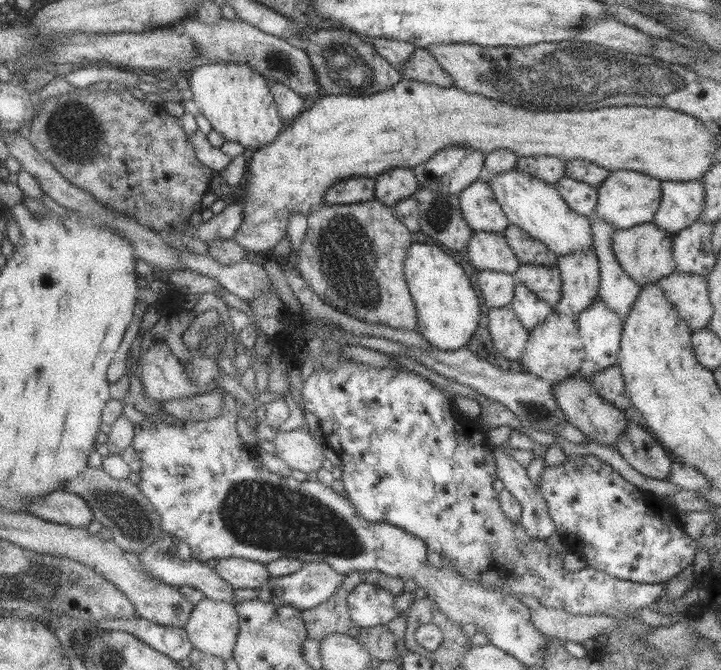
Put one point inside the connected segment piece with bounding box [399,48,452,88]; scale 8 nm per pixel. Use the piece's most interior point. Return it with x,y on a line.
422,66

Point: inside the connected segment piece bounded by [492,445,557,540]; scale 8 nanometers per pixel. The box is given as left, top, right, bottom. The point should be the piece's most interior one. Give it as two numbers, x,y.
535,517

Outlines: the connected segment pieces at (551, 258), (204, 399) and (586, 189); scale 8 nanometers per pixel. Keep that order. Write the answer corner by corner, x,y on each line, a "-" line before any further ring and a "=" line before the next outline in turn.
511,224
503,233
507,244
516,256
516,259
522,264
542,265
546,267
556,267
559,257
554,255
540,240
530,237
518,226
=
224,390
194,393
182,399
160,401
162,415
172,414
180,421
208,421
220,415
224,403
=
564,175
555,185
566,205
577,214
591,217
598,201
598,189

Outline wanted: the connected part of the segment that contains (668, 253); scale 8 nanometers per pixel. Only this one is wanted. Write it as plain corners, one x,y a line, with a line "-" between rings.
654,222
640,224
630,229
616,229
612,236
611,250
622,271
626,272
638,286
658,282
675,271
672,259
674,235
662,231

